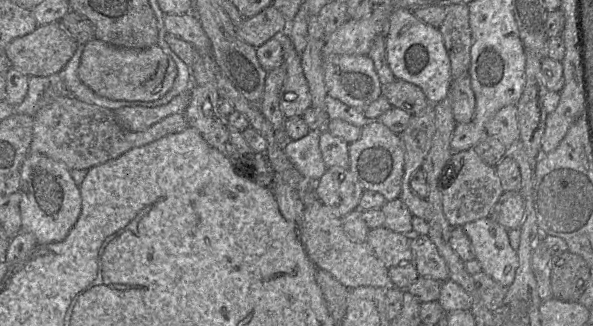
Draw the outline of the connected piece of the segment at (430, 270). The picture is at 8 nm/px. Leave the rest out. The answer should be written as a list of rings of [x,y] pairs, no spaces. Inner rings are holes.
[[[412,234],[410,245],[413,252],[413,263],[419,276],[429,277],[440,282],[449,278],[444,258],[428,235]]]

